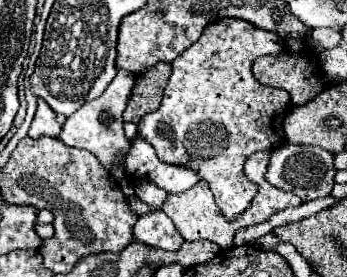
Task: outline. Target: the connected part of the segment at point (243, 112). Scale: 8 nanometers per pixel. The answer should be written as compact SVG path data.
M220 18L212 22L202 32L200 40L184 50L176 62L172 62L172 76L164 90L162 106L156 112L146 114L138 124L138 136L156 148L156 154L162 162L188 166L196 170L204 182L210 182L216 204L226 214L226 218L242 214L258 190L258 186L244 176L244 160L256 150L272 148L284 142L282 120L290 110L290 92L260 84L252 74L252 64L256 58L276 56L280 50L284 50L284 42L278 34L252 26L246 20Z

